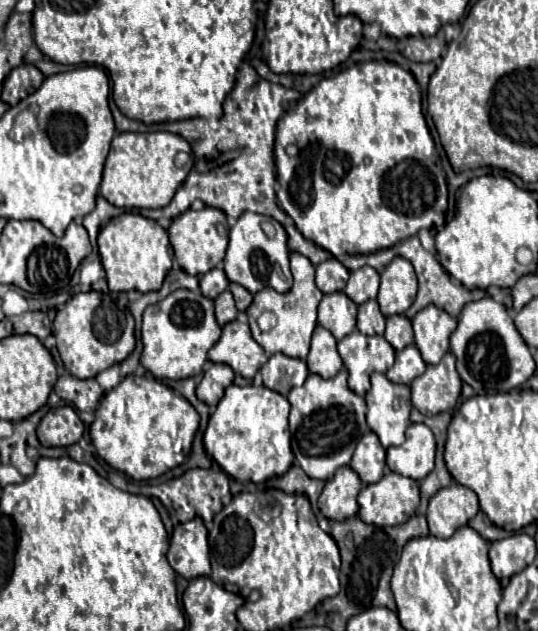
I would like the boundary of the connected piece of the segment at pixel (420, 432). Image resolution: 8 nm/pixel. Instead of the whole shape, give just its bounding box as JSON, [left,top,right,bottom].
[387,424,435,480]

